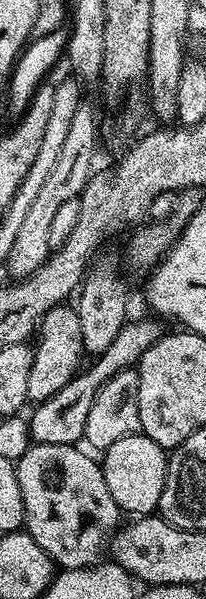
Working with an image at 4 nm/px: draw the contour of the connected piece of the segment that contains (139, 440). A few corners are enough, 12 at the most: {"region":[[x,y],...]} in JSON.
{"region":[[119,438],[100,461],[122,513],[157,512],[166,449]]}

